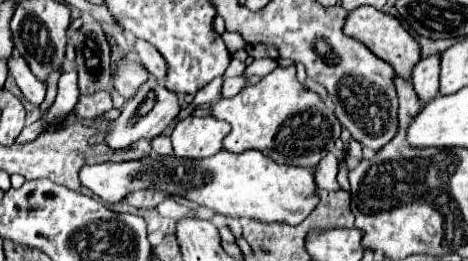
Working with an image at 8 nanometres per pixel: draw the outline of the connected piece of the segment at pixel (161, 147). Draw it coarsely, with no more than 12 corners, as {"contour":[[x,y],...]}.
{"contour":[[164,133],[152,139],[152,149],[172,155],[170,137]]}

